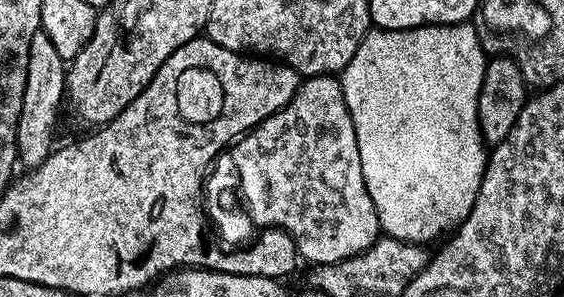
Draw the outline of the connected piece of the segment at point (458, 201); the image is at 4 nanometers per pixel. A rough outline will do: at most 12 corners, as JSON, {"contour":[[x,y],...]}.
{"contour":[[373,27],[339,83],[380,228],[427,246],[488,164],[475,27]]}

